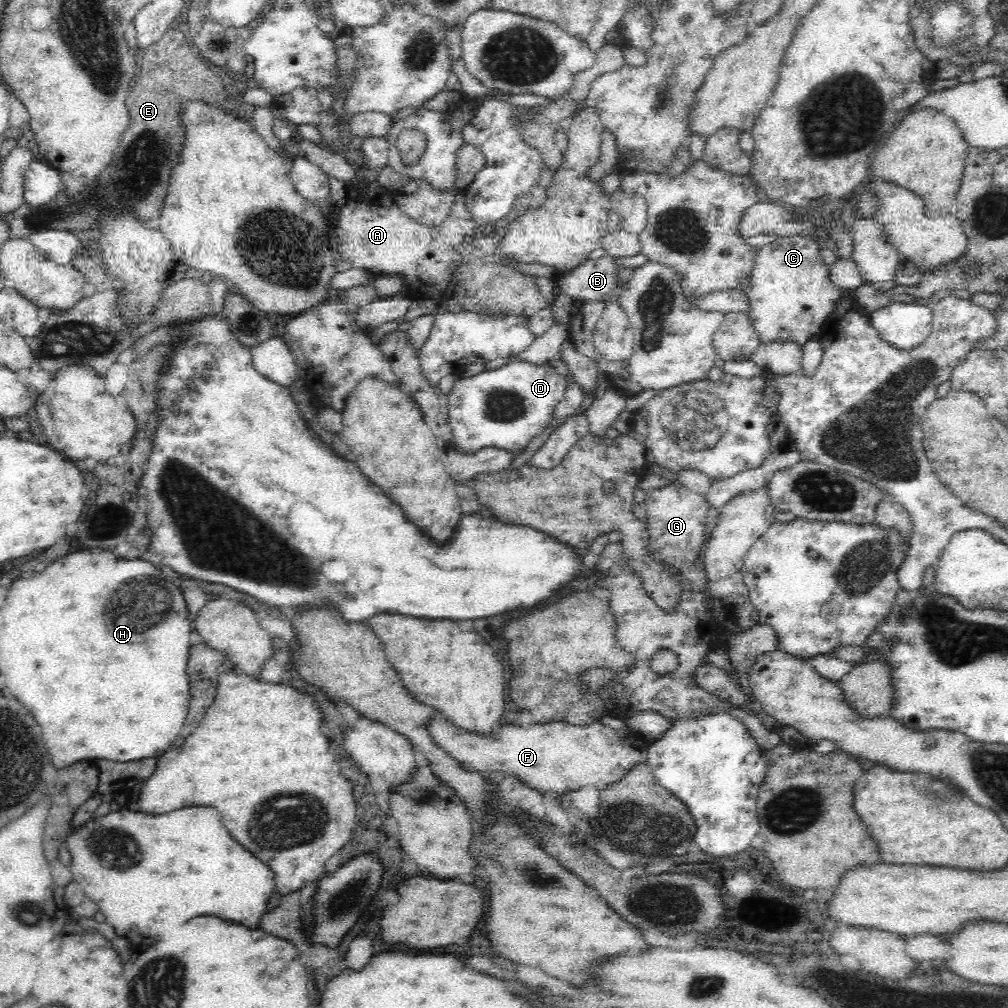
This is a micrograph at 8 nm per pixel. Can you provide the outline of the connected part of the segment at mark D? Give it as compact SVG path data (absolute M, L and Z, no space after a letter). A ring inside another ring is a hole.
M524 361L510 362L506 366L483 371L472 377L460 377L447 394L449 401L448 423L456 435L460 452L472 454L480 449L496 447L514 451L516 454L522 453L532 438L543 432L544 428L550 424L552 412L564 398L566 390L568 390L568 382L554 366L534 365Z

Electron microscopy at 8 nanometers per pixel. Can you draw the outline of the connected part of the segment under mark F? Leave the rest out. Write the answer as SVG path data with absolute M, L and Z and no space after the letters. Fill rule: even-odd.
M437 713L432 715L428 722L425 722L424 727L432 739L432 743L444 751L444 754L458 762L466 772L504 773L515 778L520 784L540 793L549 790L558 793L569 792L590 784L596 786L598 790L604 790L610 784L624 778L635 764L646 763L647 751L650 746L650 743L646 742L642 735L632 730L612 729L606 724L600 724L598 720L582 726L576 726L566 721L532 723L526 729L519 724L502 725L500 731L492 736L479 736L479 734L472 734L456 728L456 726L446 722L440 713Z

